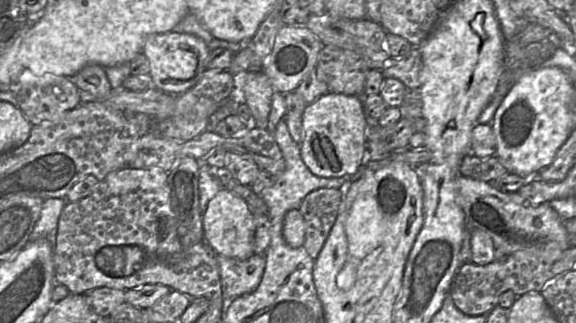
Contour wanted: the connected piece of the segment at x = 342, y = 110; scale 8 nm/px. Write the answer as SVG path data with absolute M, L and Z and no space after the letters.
M325 93L307 104L302 114L302 127L301 158L314 175L324 178L351 177L365 162L369 124L363 98Z

